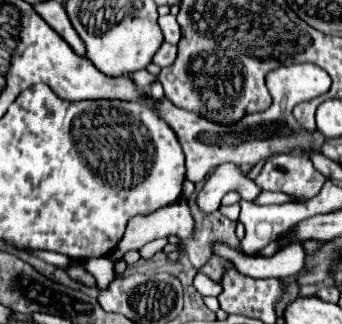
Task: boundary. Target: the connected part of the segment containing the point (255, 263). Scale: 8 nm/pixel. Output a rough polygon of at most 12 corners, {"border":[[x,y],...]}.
{"border":[[300,243],[272,257],[216,245],[216,253],[254,279],[290,277],[304,265]]}

